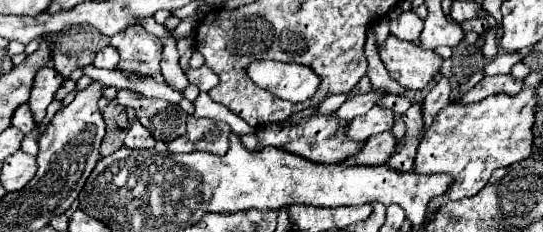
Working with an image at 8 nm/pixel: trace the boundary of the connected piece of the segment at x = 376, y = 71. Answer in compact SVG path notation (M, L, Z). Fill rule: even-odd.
M369 29L369 35L367 35L367 43L365 43L365 53L367 53L367 61L369 61L369 69L367 69L367 75L371 79L371 85L373 87L379 87L379 89L387 89L389 93L395 93L395 95L403 95L405 89L393 81L389 77L389 73L385 71L385 65L379 57L379 53L375 51L375 35L373 35L373 29Z

